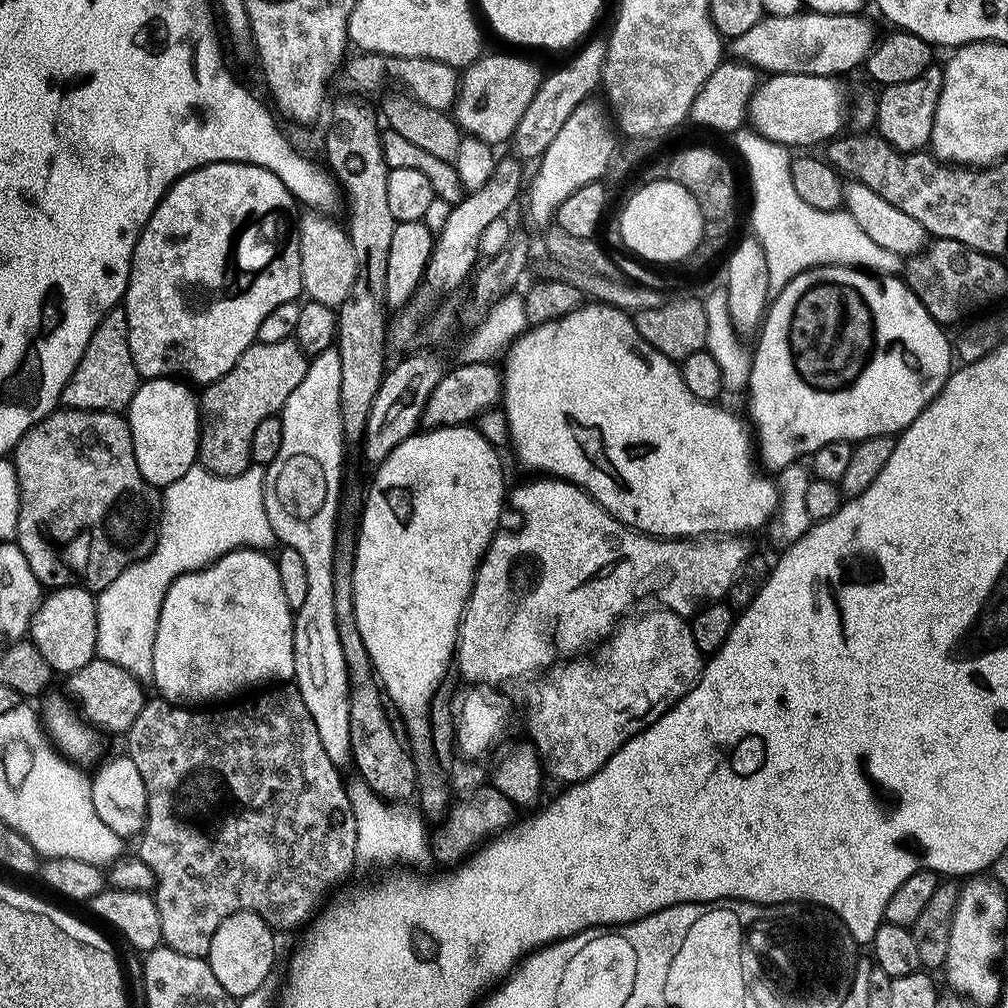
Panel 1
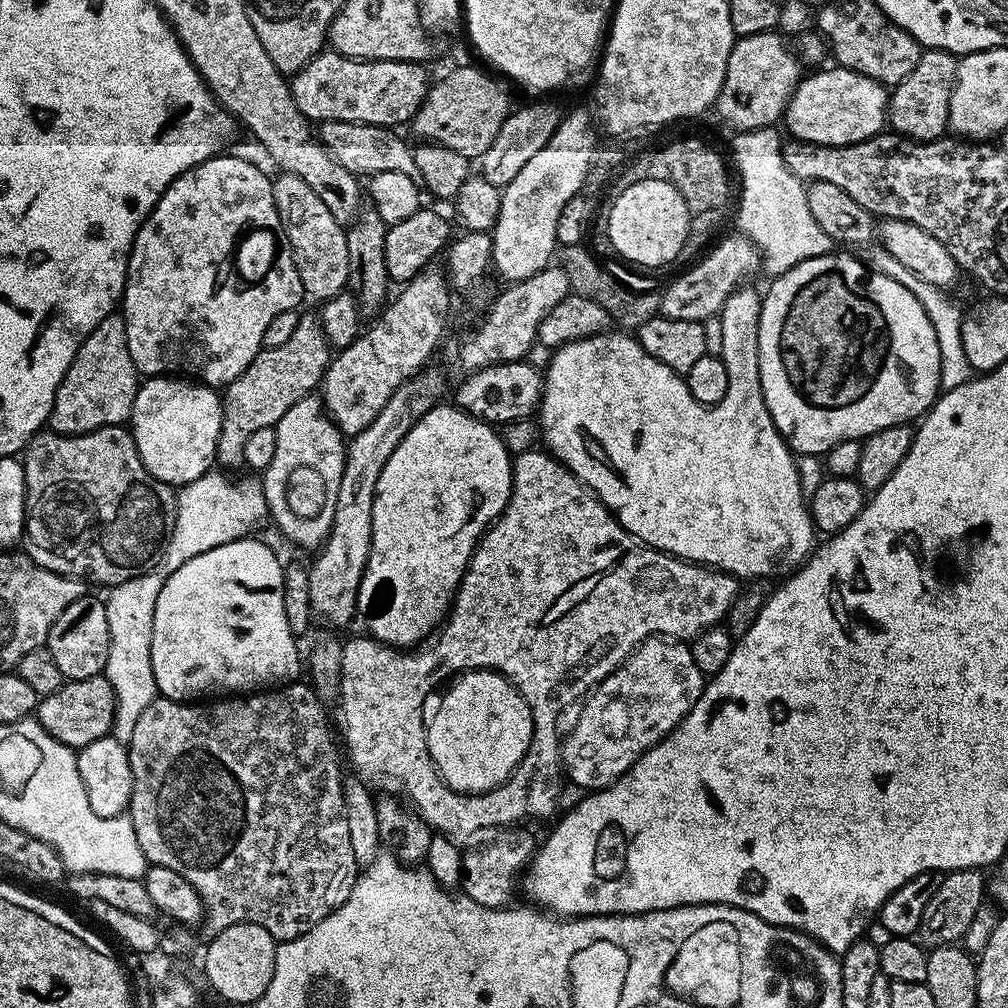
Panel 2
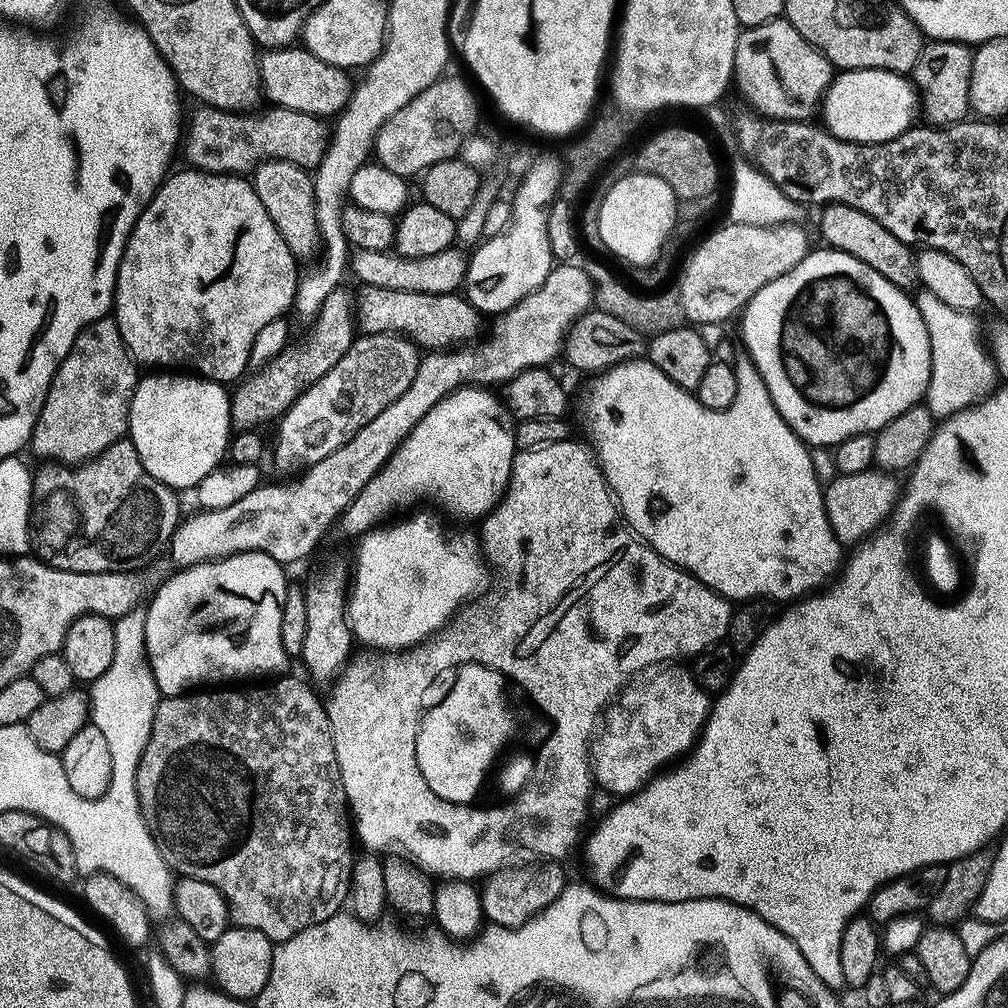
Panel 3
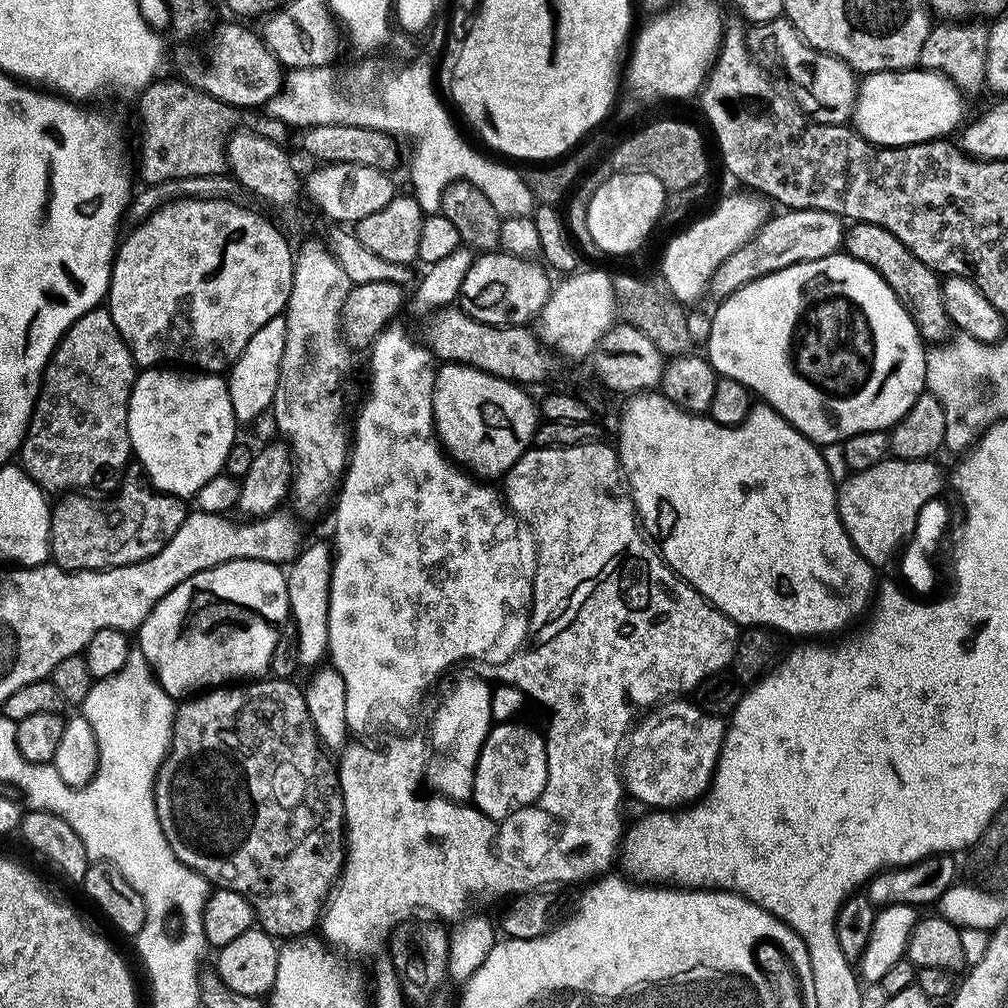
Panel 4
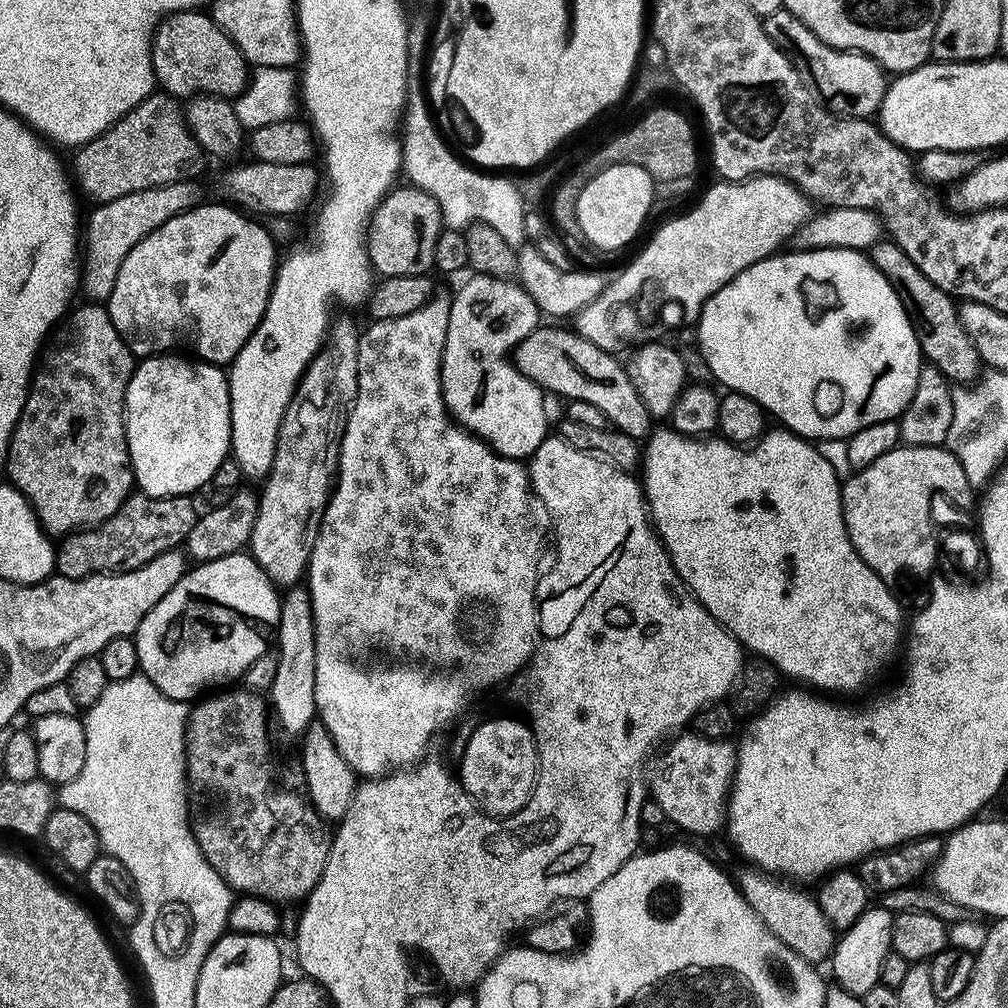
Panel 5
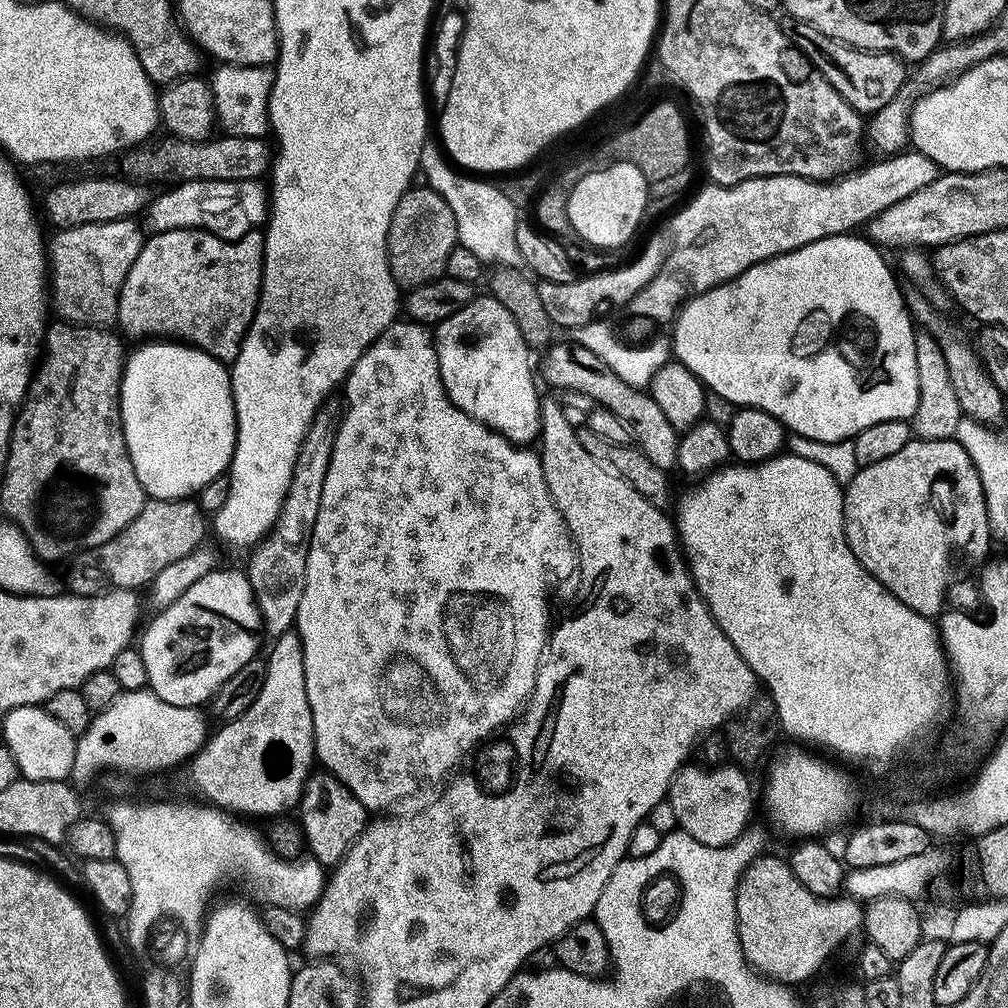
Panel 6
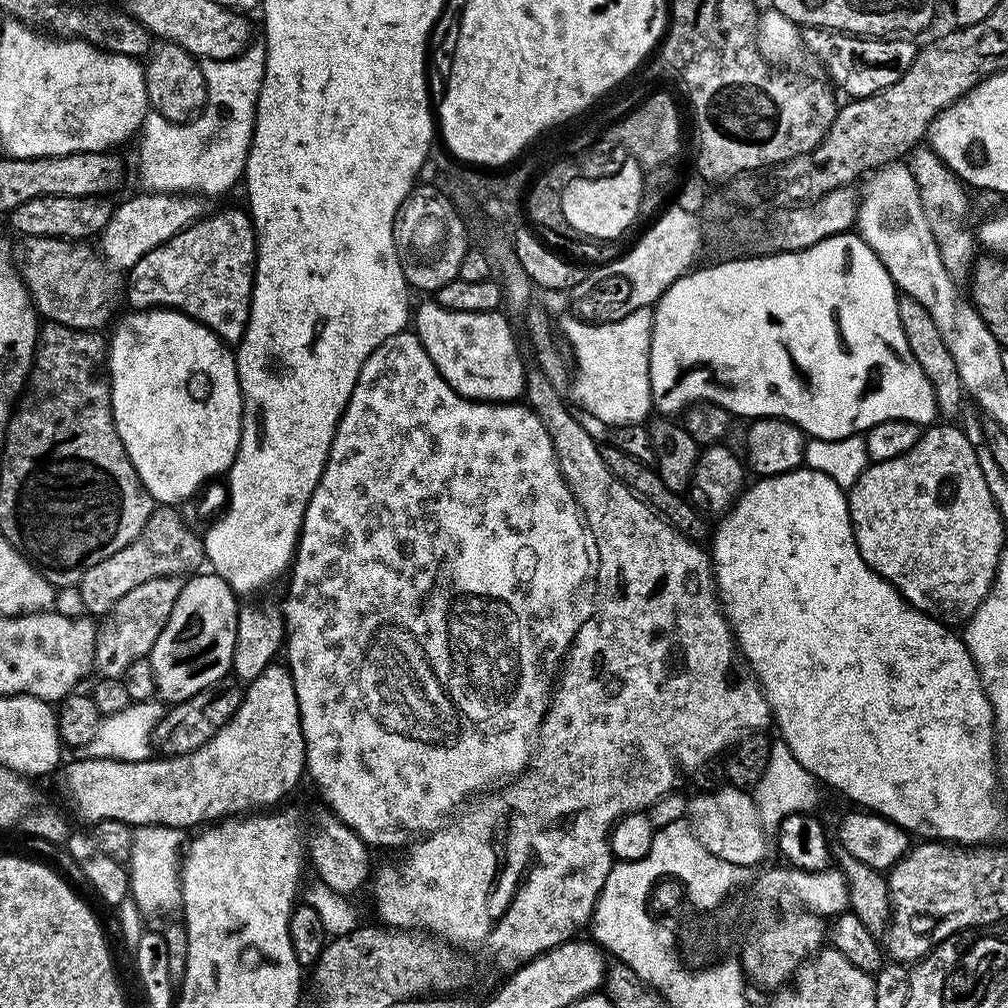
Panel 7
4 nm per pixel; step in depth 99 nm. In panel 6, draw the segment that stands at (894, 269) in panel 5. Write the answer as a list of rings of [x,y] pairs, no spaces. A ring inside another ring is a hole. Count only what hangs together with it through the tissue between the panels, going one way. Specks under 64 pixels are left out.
[[[909,295],[906,300],[908,311],[915,323],[923,331],[933,336],[942,346],[942,355],[946,357],[946,366],[950,366],[950,382],[954,385],[954,391],[958,394],[958,406],[963,410],[965,417],[974,419],[978,423],[996,426],[1004,416],[1005,397],[994,386],[994,382],[985,372],[981,357],[977,349],[972,348],[932,309],[932,304],[924,296]]]

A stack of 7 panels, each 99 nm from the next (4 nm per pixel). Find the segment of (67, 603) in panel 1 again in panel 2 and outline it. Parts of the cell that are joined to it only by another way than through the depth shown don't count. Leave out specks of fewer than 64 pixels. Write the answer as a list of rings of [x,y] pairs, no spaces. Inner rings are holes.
[[[85,594],[70,602],[62,614],[58,614],[54,626],[50,626],[46,646],[50,654],[54,654],[54,662],[58,670],[62,670],[65,681],[101,675],[110,654],[110,622],[106,622],[104,600]]]

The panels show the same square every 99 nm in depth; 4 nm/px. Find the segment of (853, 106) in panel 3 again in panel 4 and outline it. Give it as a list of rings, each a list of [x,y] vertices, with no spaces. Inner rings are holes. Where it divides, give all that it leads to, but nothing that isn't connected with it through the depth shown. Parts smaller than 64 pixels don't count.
[[[919,66],[909,68],[906,72],[869,72],[859,81],[851,123],[865,140],[881,148],[897,148],[927,140],[939,140],[951,137],[951,132],[955,133],[965,123],[964,100],[965,93],[942,72],[933,72]]]

